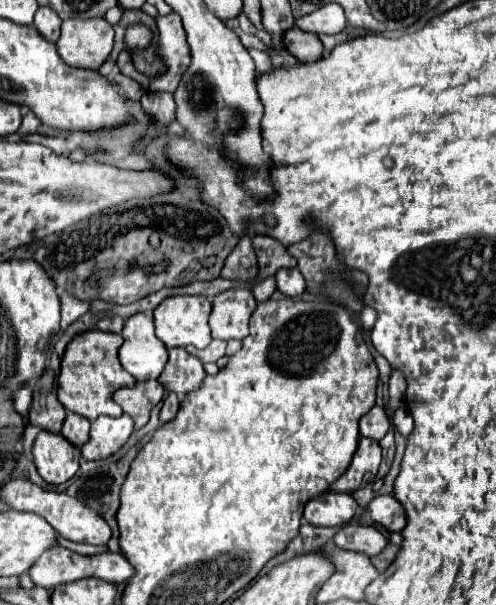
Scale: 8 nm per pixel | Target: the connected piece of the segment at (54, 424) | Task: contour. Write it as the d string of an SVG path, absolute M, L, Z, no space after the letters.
M48 369L36 381L34 401L30 407L30 423L52 433L60 433L64 419L66 419L66 409L56 399L56 373Z

